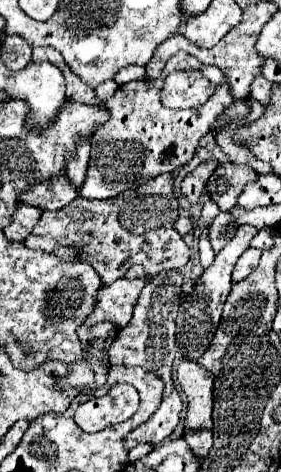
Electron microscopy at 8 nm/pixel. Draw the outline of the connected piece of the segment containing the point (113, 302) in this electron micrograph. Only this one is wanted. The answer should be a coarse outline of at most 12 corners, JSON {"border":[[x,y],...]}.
{"border":[[118,278],[96,292],[84,324],[102,320],[124,328],[144,278]]}

